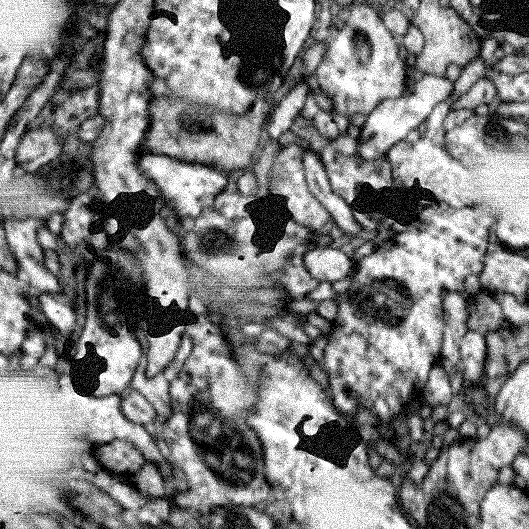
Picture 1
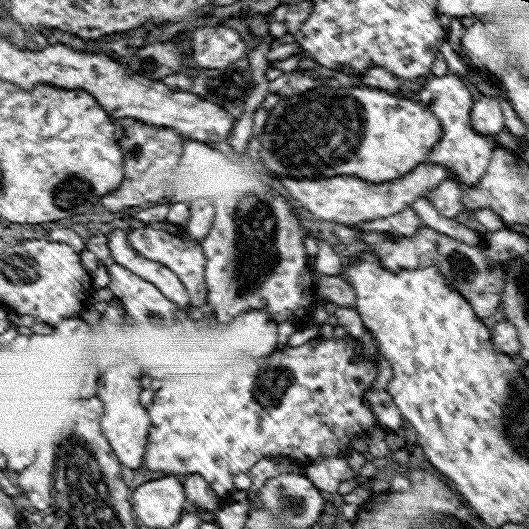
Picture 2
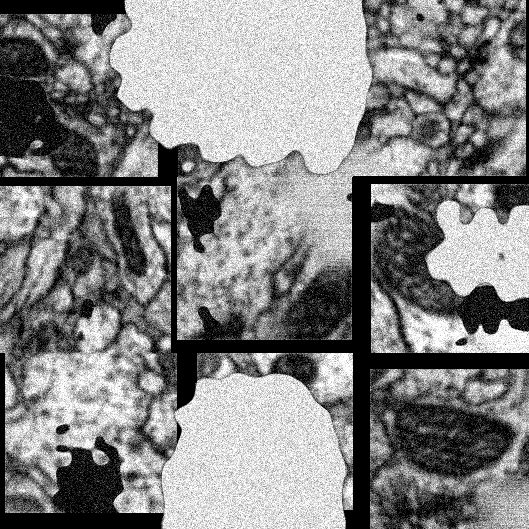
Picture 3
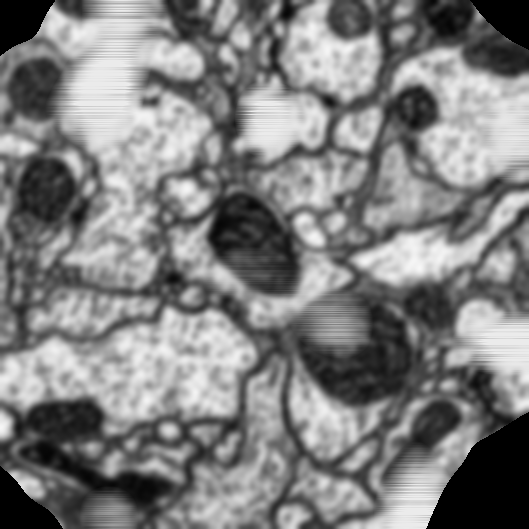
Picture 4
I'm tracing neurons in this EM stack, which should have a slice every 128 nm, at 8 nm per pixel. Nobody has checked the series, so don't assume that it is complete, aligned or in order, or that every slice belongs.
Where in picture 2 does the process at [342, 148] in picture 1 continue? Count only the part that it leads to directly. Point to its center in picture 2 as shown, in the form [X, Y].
[115, 313]

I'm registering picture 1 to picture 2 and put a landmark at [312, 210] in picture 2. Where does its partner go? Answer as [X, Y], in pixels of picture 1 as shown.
[189, 299]

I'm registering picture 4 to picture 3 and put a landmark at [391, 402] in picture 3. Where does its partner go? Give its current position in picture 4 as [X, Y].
[243, 189]

